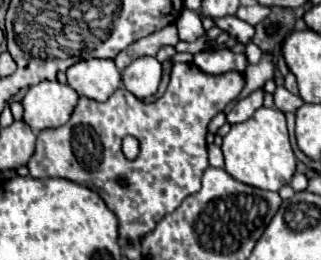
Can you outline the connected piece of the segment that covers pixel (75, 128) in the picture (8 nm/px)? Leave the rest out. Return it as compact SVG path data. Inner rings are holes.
M174 64L170 72L170 82L166 92L154 102L142 102L126 88L118 88L108 102L96 102L90 98L80 98L70 120L60 128L46 128L38 132L36 152L28 162L28 170L32 178L70 178L74 182L82 182L74 170L82 168L88 176L88 186L96 190L106 206L118 216L118 236L120 244L140 242L146 234L156 228L166 214L174 212L180 202L192 192L200 190L200 180L204 170L208 168L208 152L206 152L206 132L208 122L232 102L244 86L244 76L238 72L226 72L220 76L210 76L198 70L194 64ZM136 136L140 142L140 152L134 160L128 160L122 154L122 138Z

